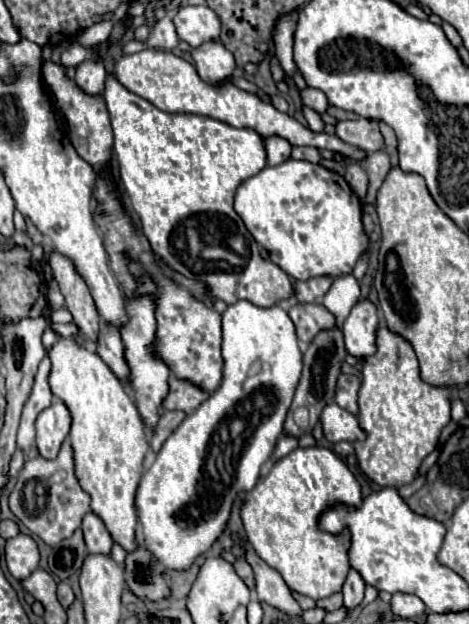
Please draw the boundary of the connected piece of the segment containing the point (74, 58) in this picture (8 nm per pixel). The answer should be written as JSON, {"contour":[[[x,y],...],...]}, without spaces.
{"contour":[[[74,44],[66,52],[62,52],[62,66],[64,68],[78,68],[78,64],[82,64],[82,60],[86,60],[88,56],[90,54],[86,48],[82,48],[80,44]]]}

